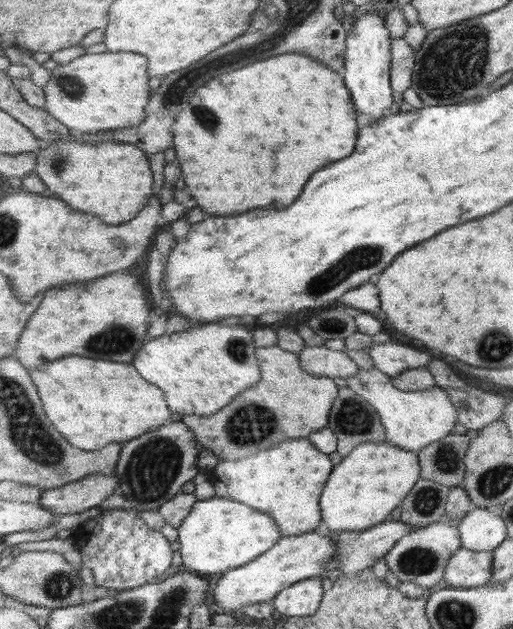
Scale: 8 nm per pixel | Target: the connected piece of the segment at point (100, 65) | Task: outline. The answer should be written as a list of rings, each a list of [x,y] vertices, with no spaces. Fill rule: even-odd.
[[[102,52],[85,54],[67,65],[53,68],[43,87],[46,109],[71,131],[96,134],[141,125],[150,104],[150,61],[133,52]]]

